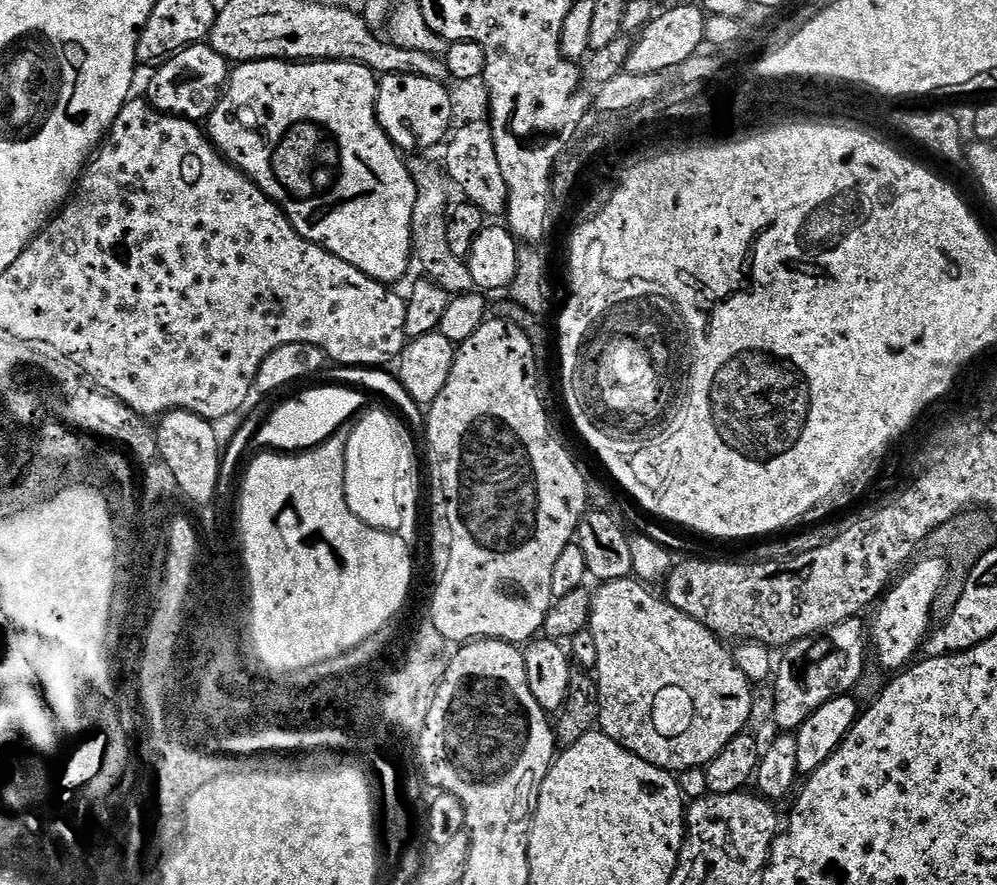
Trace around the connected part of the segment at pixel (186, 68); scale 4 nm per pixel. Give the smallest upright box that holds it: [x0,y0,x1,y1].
[146,42,230,122]

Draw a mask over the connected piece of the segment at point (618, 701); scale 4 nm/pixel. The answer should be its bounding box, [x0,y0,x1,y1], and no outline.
[588,578,754,774]

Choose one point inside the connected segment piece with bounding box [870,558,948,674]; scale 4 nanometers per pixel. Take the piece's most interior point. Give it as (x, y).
(905, 613)

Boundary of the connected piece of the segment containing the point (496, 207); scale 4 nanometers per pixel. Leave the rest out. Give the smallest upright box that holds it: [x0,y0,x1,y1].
[446,121,509,217]

